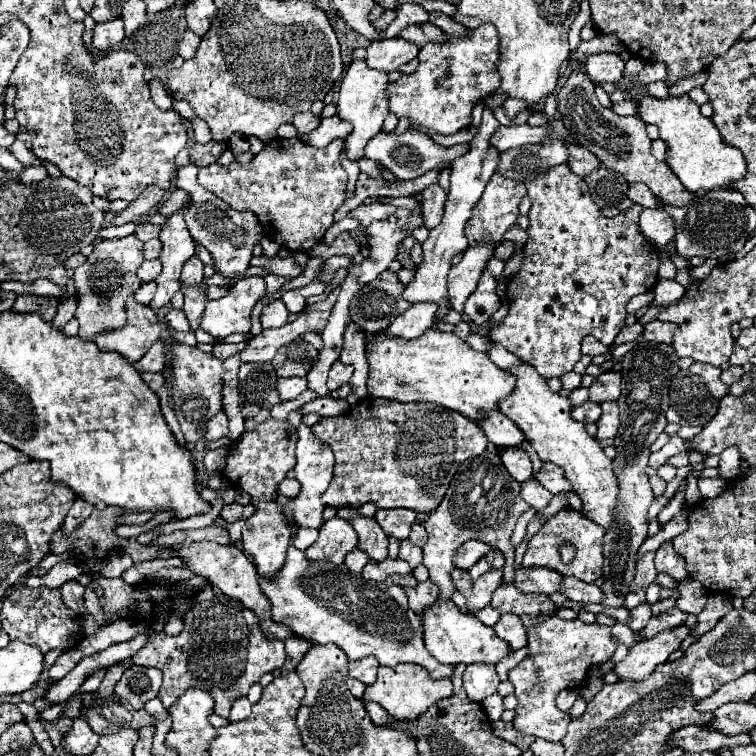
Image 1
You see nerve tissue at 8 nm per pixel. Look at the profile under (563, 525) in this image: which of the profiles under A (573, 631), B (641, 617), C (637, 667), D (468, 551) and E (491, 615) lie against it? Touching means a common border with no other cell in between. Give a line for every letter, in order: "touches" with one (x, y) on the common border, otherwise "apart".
A: apart
B: apart
C: apart
D: apart
E: apart

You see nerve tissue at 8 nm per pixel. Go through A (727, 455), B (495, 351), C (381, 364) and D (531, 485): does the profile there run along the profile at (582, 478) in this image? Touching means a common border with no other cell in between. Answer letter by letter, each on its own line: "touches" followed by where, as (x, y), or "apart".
A: apart
B: touches (513, 366)
C: touches (512, 390)
D: apart

